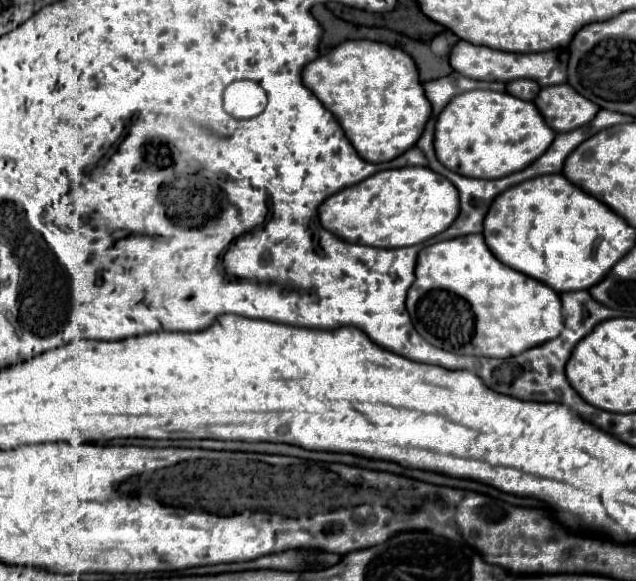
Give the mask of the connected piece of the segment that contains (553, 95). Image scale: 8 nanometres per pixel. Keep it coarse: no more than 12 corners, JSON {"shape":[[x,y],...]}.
{"shape":[[571,85],[543,87],[535,97],[555,133],[587,125],[597,105]]}

